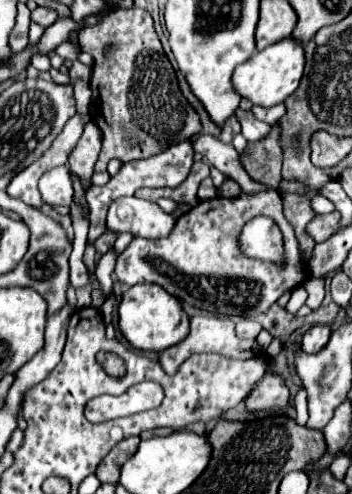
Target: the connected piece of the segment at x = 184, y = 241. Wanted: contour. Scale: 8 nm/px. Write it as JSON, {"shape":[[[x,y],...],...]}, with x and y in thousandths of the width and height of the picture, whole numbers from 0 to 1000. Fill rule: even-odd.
{"shape":[[[750,385],[727,393],[682,393],[676,401],[625,397],[563,409],[540,429],[500,445],[477,482],[381,482],[335,518],[324,559],[358,579],[403,571],[449,575],[506,607],[619,640],[727,644],[750,636],[807,591],[847,583],[875,563],[875,547],[858,526],[852,494],[835,478],[835,462],[824,462],[824,449],[801,429],[795,393],[784,385]],[[727,433],[767,437],[795,457],[818,514],[818,534],[807,543],[693,522],[676,510],[670,478],[693,449]]]}

